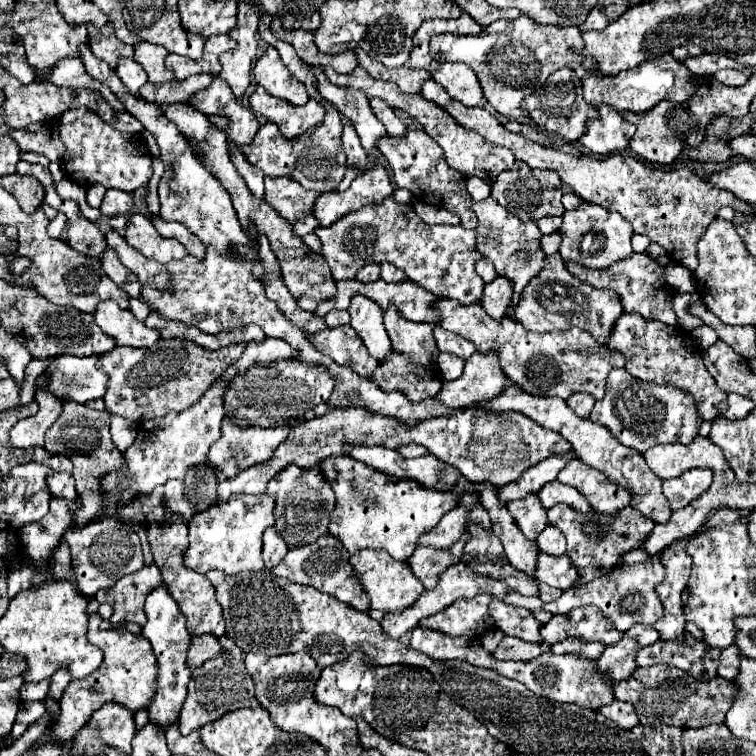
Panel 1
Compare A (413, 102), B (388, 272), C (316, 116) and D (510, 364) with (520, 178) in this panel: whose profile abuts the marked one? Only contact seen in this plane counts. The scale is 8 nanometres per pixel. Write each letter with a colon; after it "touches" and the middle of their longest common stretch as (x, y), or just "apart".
A: touches (502, 171)
B: apart
C: apart
D: apart

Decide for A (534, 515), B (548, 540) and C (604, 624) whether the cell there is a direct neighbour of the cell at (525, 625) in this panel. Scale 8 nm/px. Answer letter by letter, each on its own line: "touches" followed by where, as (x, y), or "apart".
A: apart
B: apart
C: touches (541, 633)

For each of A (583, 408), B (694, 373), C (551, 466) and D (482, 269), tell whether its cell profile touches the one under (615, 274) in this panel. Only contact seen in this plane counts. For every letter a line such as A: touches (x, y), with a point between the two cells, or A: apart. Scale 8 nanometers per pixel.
A: apart
B: touches (651, 318)
C: apart
D: apart

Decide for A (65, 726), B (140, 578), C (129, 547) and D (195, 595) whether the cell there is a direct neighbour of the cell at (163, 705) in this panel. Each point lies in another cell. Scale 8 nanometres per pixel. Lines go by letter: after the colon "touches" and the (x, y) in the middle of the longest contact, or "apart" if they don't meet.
A: touches (155, 667)
B: touches (145, 600)
C: apart
D: touches (179, 607)

